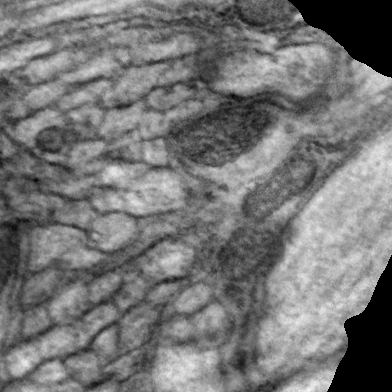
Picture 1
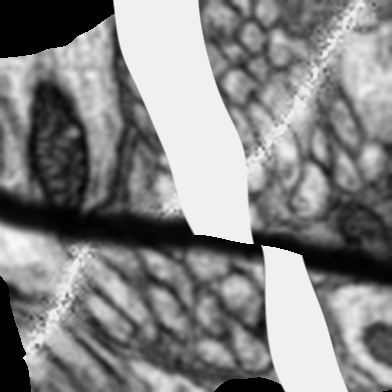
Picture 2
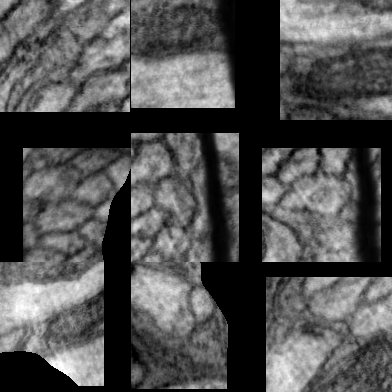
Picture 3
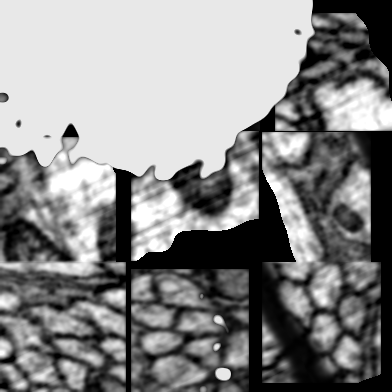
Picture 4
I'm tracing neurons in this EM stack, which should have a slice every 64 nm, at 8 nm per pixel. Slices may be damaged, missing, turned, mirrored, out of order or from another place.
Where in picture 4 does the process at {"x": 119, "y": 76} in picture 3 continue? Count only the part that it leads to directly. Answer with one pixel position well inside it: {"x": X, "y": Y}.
{"x": 19, "y": 327}

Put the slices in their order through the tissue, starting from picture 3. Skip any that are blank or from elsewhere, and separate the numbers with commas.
3, 1, 4, 2

